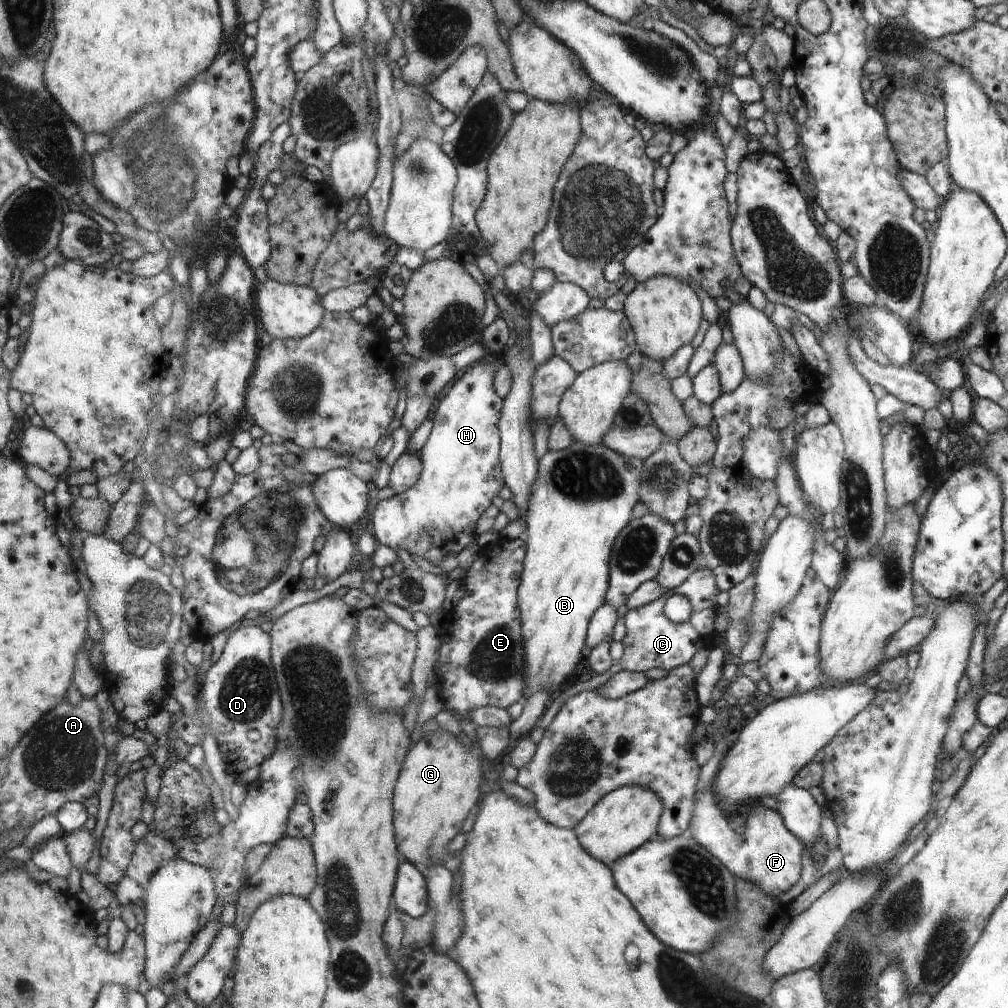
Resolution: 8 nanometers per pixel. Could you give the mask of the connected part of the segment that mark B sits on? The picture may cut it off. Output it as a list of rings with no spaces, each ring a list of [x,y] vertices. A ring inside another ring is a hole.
[[[574,441],[566,449],[550,450],[539,458],[540,474],[537,477],[533,488],[531,489],[531,500],[527,509],[526,531],[523,535],[524,542],[527,544],[527,553],[523,566],[524,586],[520,586],[519,602],[524,602],[524,634],[528,634],[528,670],[532,670],[532,674],[528,674],[527,692],[525,698],[532,693],[541,690],[542,687],[550,689],[551,692],[559,690],[560,684],[566,680],[566,676],[574,670],[574,666],[578,664],[578,660],[582,658],[582,648],[584,648],[584,638],[586,638],[586,628],[590,628],[588,622],[590,616],[594,616],[596,612],[607,601],[609,592],[610,566],[609,559],[611,551],[618,534],[630,523],[632,518],[632,508],[638,502],[638,490],[641,490],[643,482],[641,474],[644,466],[644,460],[635,457],[626,457],[617,454],[609,447],[603,444],[587,445],[579,441]]]

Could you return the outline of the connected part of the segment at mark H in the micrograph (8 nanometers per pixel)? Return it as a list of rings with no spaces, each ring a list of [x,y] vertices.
[[[495,356],[474,364],[466,370],[460,380],[448,390],[448,394],[438,402],[436,416],[434,416],[430,437],[419,451],[425,466],[420,482],[406,493],[396,495],[389,500],[380,500],[372,518],[375,539],[389,548],[404,548],[408,550],[417,563],[432,560],[440,564],[447,554],[458,555],[472,540],[476,530],[476,520],[490,508],[492,496],[498,494],[504,485],[500,470],[500,438],[499,414],[502,412],[503,400],[494,389],[495,372],[493,364]]]

